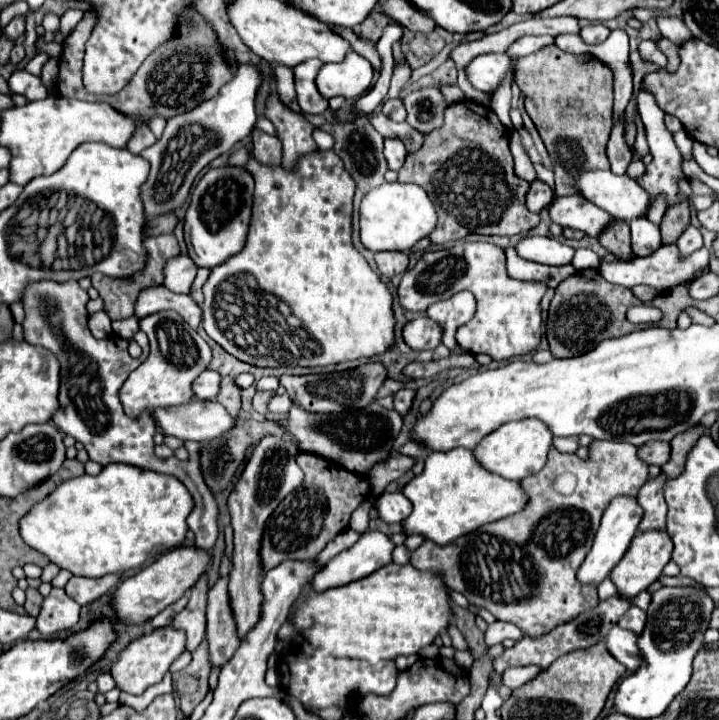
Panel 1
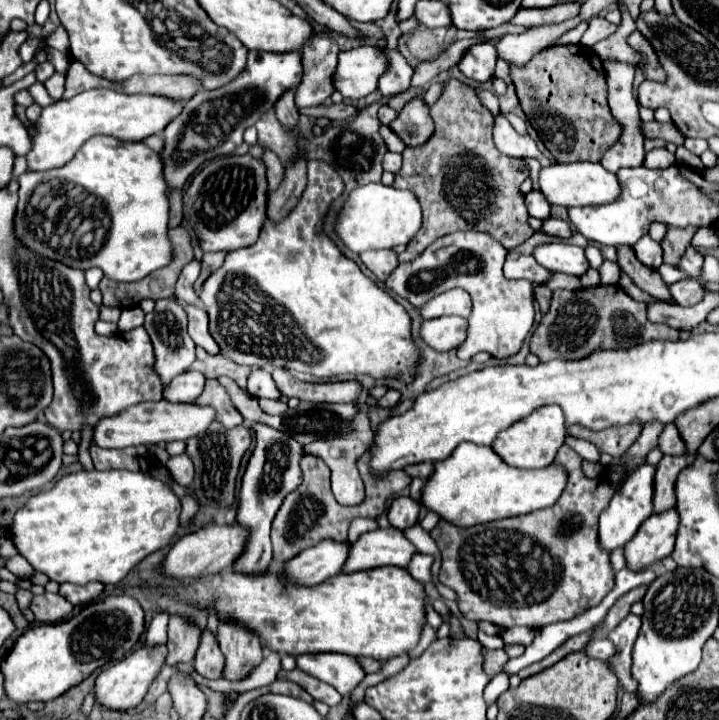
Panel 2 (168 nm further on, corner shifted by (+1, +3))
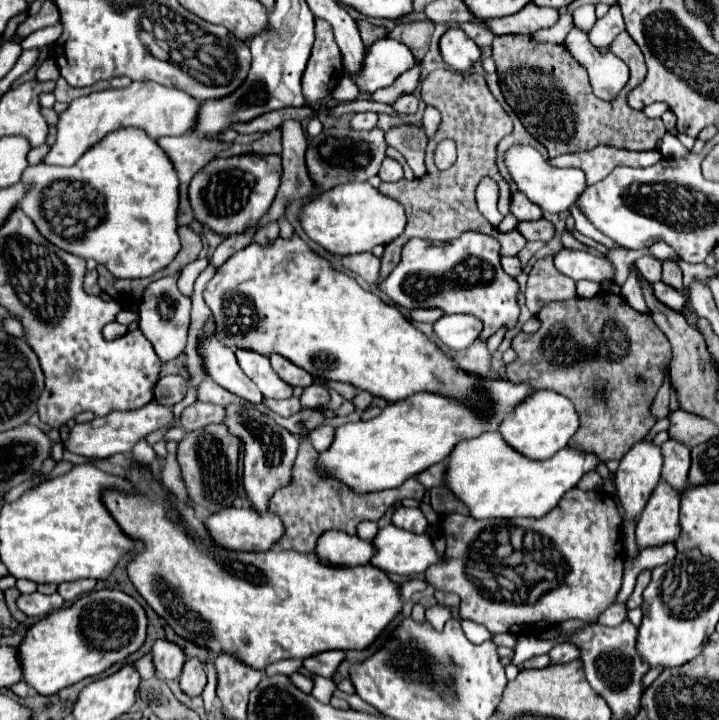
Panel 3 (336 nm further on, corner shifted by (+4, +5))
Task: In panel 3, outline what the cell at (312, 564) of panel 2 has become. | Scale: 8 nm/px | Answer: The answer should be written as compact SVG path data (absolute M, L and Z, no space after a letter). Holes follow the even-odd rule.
M327 530L319 536L313 554L325 566L351 568L359 564L369 564L373 556L373 546L371 542L365 542L357 536L349 536L337 530Z

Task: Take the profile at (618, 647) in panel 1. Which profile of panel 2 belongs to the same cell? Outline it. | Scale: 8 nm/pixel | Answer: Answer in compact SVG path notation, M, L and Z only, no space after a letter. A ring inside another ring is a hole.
M598 638L596 642L588 642L584 646L584 652L590 658L598 658L598 660L606 662L606 658L612 658L616 650L614 650L614 644L608 638Z

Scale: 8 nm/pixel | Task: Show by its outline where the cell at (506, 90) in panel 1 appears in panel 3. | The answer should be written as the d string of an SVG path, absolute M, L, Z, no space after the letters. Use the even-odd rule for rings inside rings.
M565 12L559 22L549 28L549 30L539 30L539 32L533 32L533 42L541 44L541 42L549 42L549 44L561 44L565 40L565 36L569 34L571 30L571 24L573 24L573 14L571 12Z

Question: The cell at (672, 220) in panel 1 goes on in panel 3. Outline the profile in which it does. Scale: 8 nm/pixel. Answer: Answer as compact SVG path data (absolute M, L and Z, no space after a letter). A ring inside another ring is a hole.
M677 258L663 260L663 282L673 288L683 288L683 272L679 268Z

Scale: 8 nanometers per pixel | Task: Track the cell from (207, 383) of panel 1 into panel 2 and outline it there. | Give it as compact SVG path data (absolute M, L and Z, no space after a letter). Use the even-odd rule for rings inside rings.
M184 372L172 378L162 390L162 398L168 402L194 402L204 390L206 378L200 372Z

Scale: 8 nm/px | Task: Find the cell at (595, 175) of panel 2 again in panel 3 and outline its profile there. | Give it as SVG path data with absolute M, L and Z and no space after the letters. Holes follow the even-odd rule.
M513 146L509 148L505 156L507 168L511 172L511 178L517 182L519 190L529 196L537 206L541 206L543 212L565 212L571 208L571 204L581 196L581 192L587 188L585 172L579 168L553 168L547 164L547 160L531 146Z

